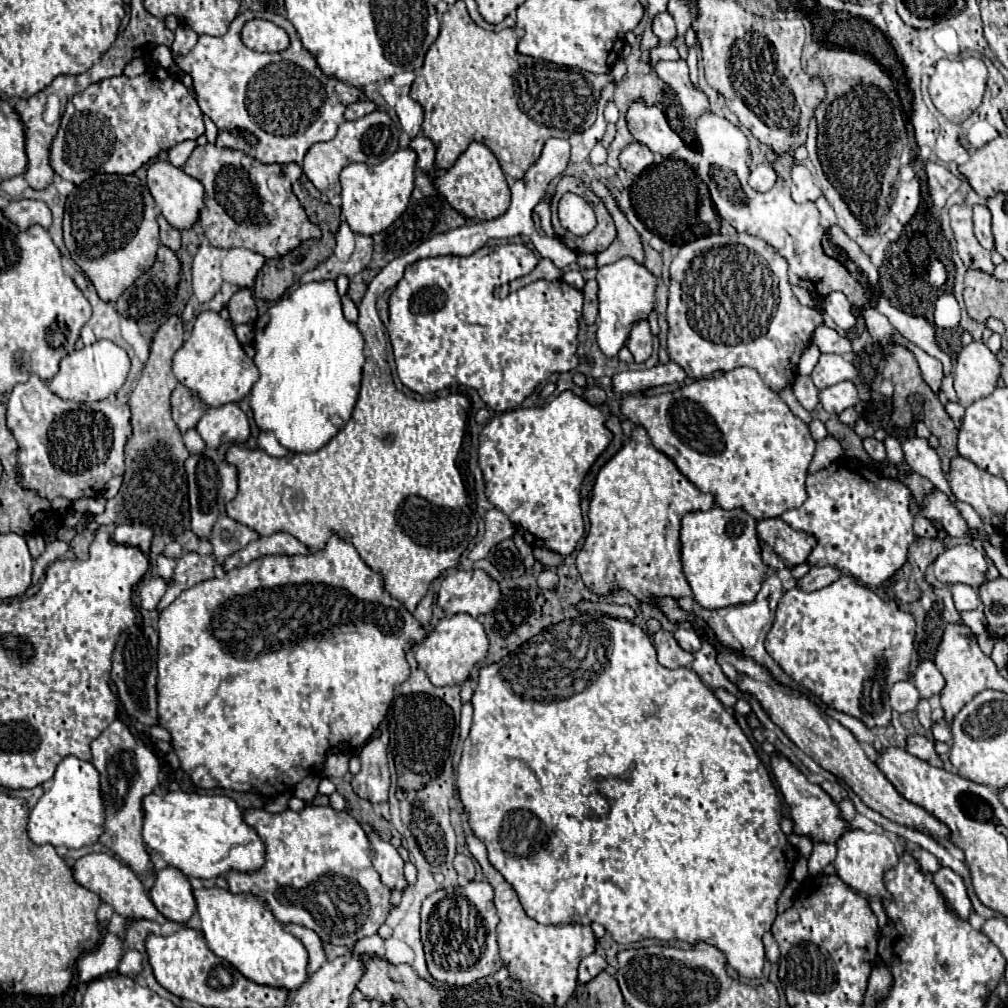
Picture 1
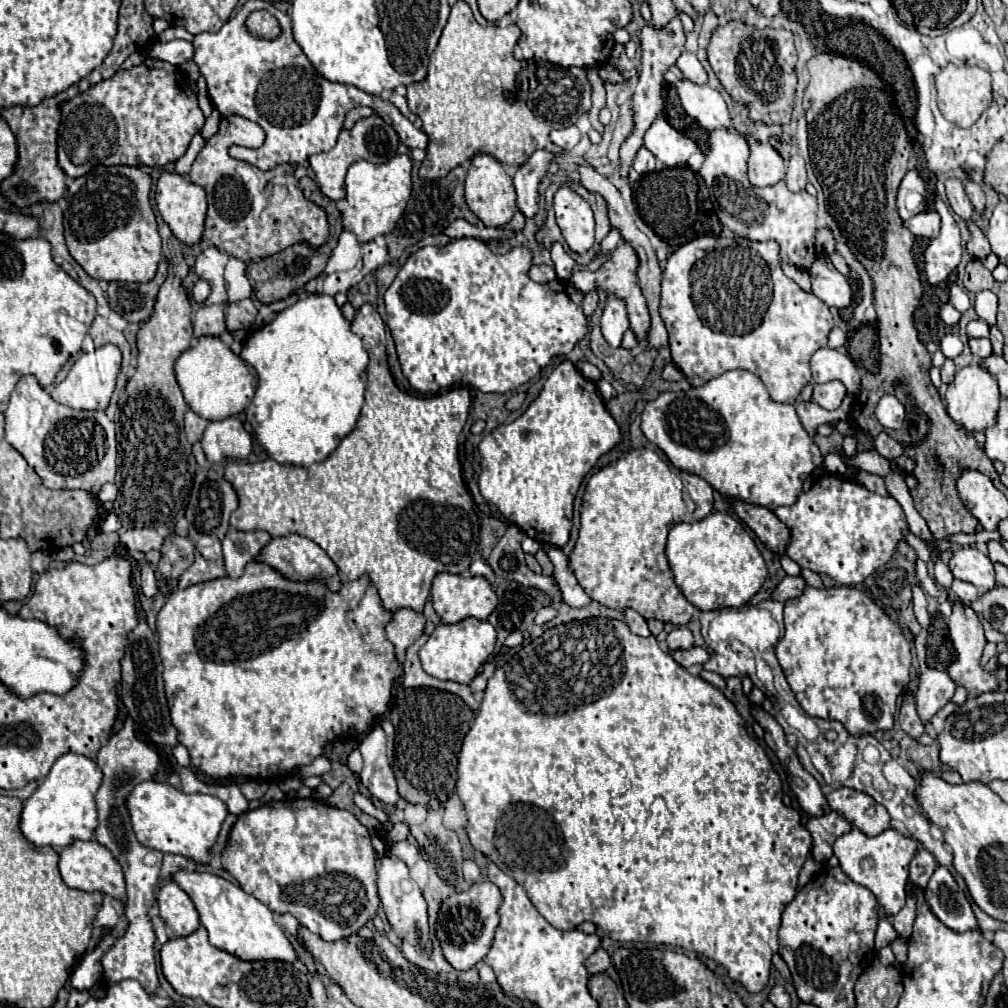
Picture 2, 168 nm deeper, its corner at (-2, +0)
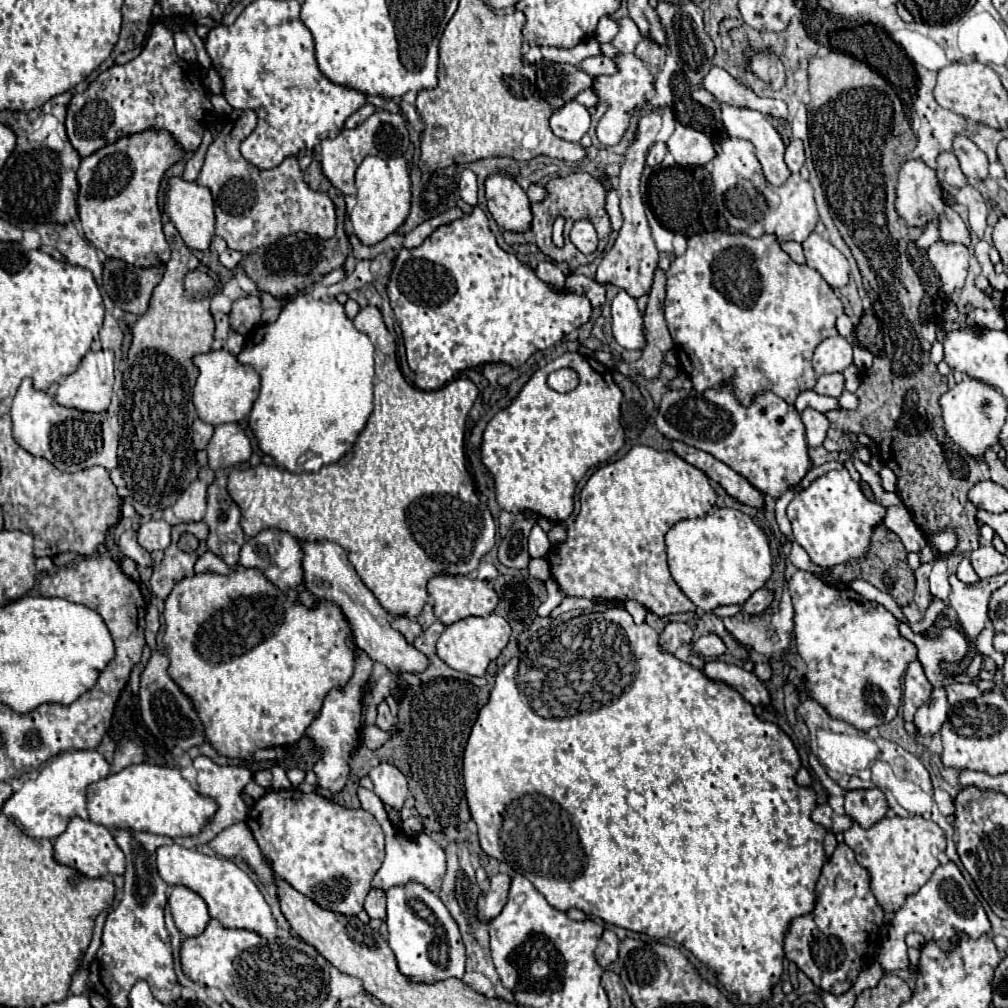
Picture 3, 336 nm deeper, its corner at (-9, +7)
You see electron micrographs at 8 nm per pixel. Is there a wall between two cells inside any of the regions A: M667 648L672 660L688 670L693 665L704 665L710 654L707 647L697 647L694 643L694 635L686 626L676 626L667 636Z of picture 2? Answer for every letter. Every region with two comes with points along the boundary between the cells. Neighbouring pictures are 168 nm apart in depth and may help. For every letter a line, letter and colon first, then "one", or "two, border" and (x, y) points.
A: two, border (695, 646), (687, 649), (668, 650)

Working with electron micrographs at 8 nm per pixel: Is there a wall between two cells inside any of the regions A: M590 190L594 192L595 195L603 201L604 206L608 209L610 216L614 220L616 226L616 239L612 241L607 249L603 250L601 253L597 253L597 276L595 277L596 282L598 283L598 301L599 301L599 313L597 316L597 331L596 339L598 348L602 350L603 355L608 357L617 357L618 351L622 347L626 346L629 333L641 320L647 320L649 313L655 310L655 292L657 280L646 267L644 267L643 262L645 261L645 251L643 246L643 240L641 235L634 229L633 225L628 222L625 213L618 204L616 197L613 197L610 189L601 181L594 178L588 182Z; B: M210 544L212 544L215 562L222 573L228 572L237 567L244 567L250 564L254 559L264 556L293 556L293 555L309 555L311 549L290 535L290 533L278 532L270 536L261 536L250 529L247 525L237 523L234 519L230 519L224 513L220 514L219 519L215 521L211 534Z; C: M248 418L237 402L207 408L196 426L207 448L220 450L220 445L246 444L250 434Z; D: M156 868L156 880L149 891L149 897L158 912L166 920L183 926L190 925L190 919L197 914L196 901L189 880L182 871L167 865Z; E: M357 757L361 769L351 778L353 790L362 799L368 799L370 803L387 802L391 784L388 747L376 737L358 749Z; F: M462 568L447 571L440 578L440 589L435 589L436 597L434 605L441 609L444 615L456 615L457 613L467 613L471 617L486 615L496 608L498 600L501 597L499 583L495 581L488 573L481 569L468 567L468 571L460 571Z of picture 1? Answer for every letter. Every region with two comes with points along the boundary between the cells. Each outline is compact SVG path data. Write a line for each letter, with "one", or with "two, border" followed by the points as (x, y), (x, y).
A: two, border (642, 264), (626, 256), (597, 268)
B: two, border (261, 536), (256, 540), (248, 542), (235, 553), (228, 556), (219, 568)
C: one
D: one
E: one
F: one

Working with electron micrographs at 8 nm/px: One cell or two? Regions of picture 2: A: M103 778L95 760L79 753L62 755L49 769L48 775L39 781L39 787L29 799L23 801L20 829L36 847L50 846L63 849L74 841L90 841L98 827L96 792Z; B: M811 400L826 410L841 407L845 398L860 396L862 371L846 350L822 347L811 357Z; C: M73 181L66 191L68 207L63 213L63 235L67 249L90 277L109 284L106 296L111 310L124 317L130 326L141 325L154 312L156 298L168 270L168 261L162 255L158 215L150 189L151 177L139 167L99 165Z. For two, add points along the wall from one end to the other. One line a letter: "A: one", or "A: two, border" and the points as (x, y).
A: one
B: two, border (813, 384), (838, 380), (846, 389), (848, 396)
C: two, border (163, 259), (158, 263), (154, 276), (145, 282), (113, 280), (109, 284)

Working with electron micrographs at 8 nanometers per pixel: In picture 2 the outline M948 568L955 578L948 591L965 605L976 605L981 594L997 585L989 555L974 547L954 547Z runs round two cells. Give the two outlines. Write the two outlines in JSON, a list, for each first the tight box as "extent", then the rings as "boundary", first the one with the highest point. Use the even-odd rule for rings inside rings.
[{"extent":[948,547,995,594],"boundary":[[[954,547],[948,568],[955,579],[967,581],[977,587],[981,594],[995,587],[995,572],[989,555],[974,547]]]},{"extent":[948,579,981,605],"boundary":[[[958,579],[953,580],[948,591],[952,592],[957,600],[963,601],[965,605],[976,605],[979,596],[981,596],[981,591],[972,585],[972,583],[967,583],[967,581],[960,581]]]}]

